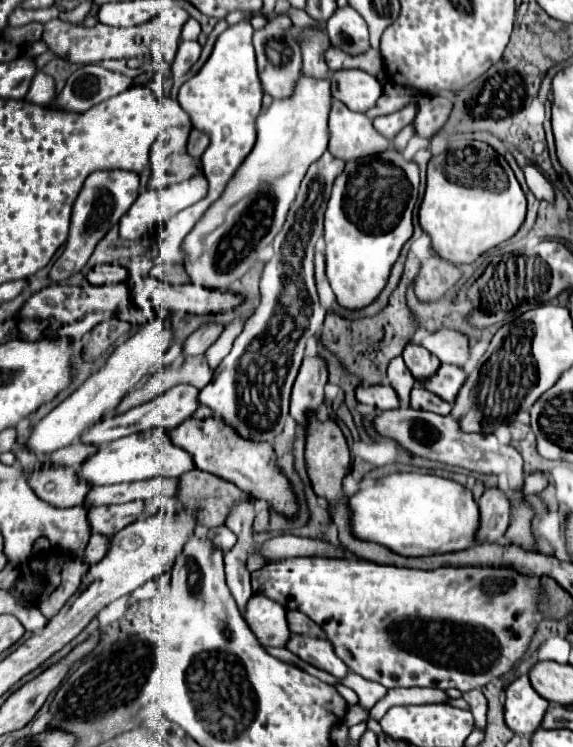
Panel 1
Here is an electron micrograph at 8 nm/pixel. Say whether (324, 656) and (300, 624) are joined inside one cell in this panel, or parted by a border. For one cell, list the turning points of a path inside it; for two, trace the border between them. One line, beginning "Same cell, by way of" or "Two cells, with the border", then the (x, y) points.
Two cells, with the border (293, 635), (306, 635), (313, 636), (314, 638), (327, 639)

